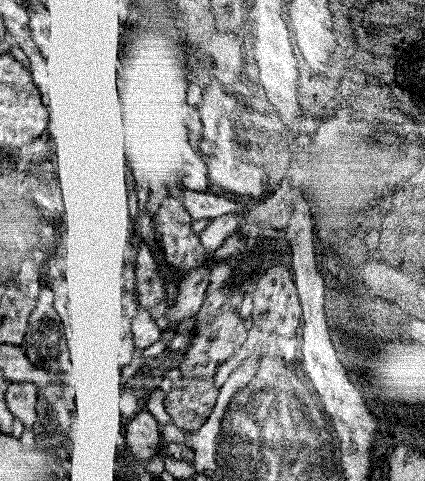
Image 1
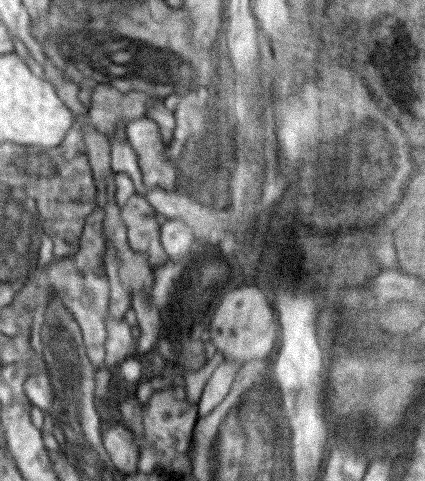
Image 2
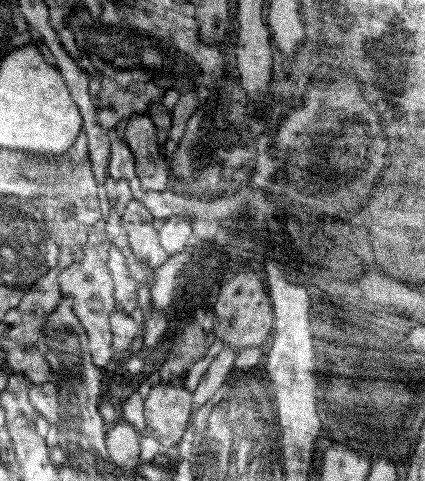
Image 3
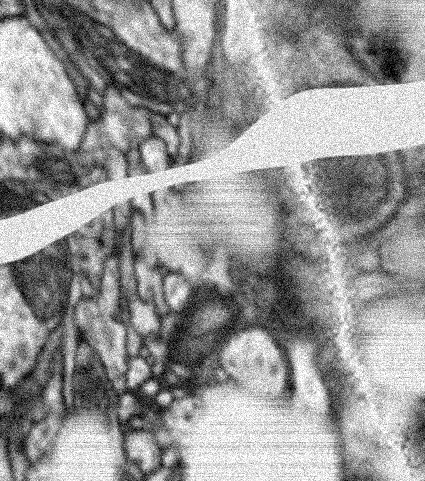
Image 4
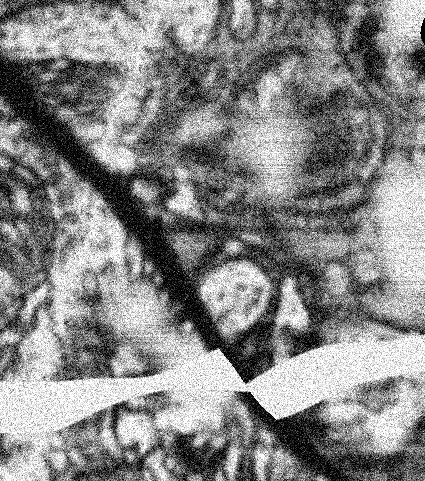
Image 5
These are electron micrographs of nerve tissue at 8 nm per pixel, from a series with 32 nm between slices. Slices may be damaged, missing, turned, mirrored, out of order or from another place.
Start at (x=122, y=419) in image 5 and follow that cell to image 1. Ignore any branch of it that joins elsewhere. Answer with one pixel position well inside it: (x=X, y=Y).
(x=143, y=435)

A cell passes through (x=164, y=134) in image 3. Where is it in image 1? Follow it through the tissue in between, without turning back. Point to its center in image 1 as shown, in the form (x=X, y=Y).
(x=191, y=117)

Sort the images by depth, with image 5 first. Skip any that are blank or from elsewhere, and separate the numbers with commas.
5, 4, 2, 3, 1

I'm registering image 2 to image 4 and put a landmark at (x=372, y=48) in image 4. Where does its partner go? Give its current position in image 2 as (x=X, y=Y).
(x=384, y=77)

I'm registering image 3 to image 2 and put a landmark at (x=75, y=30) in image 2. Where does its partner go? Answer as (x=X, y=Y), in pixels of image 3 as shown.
(x=89, y=21)

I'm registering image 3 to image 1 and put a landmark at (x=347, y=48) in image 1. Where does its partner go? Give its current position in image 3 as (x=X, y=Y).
(x=319, y=39)

